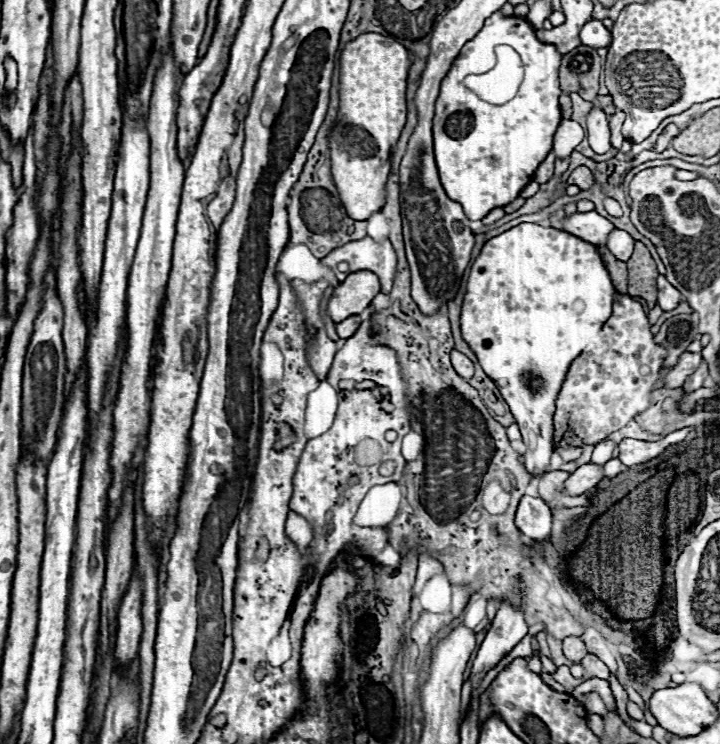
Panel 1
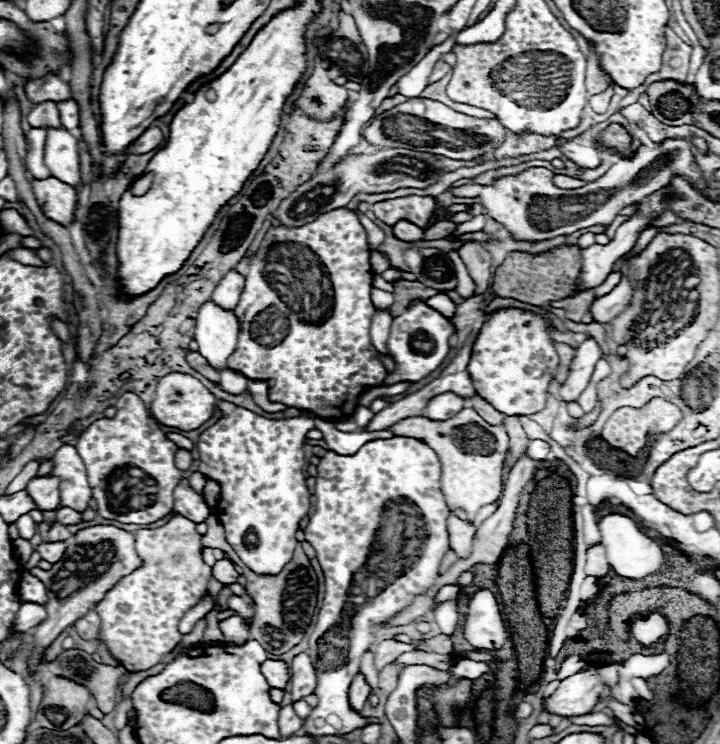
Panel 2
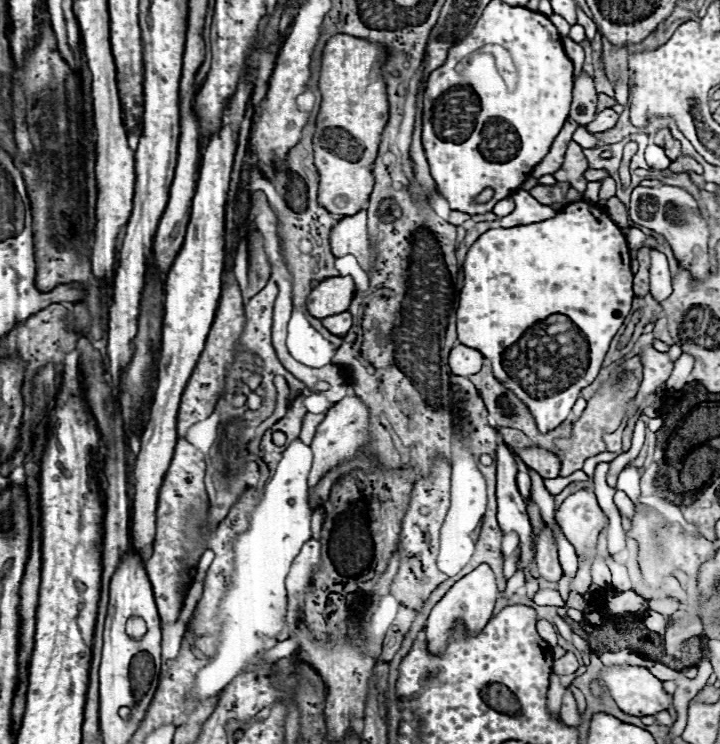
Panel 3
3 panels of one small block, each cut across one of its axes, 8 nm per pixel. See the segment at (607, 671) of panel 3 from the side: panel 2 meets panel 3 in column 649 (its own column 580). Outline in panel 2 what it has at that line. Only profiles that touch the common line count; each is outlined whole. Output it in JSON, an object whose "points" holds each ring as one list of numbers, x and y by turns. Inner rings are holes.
{"points":[[588,664,586,670,562,680,558,690,544,702,544,708,560,716,582,716,594,710,604,692,600,666]]}

